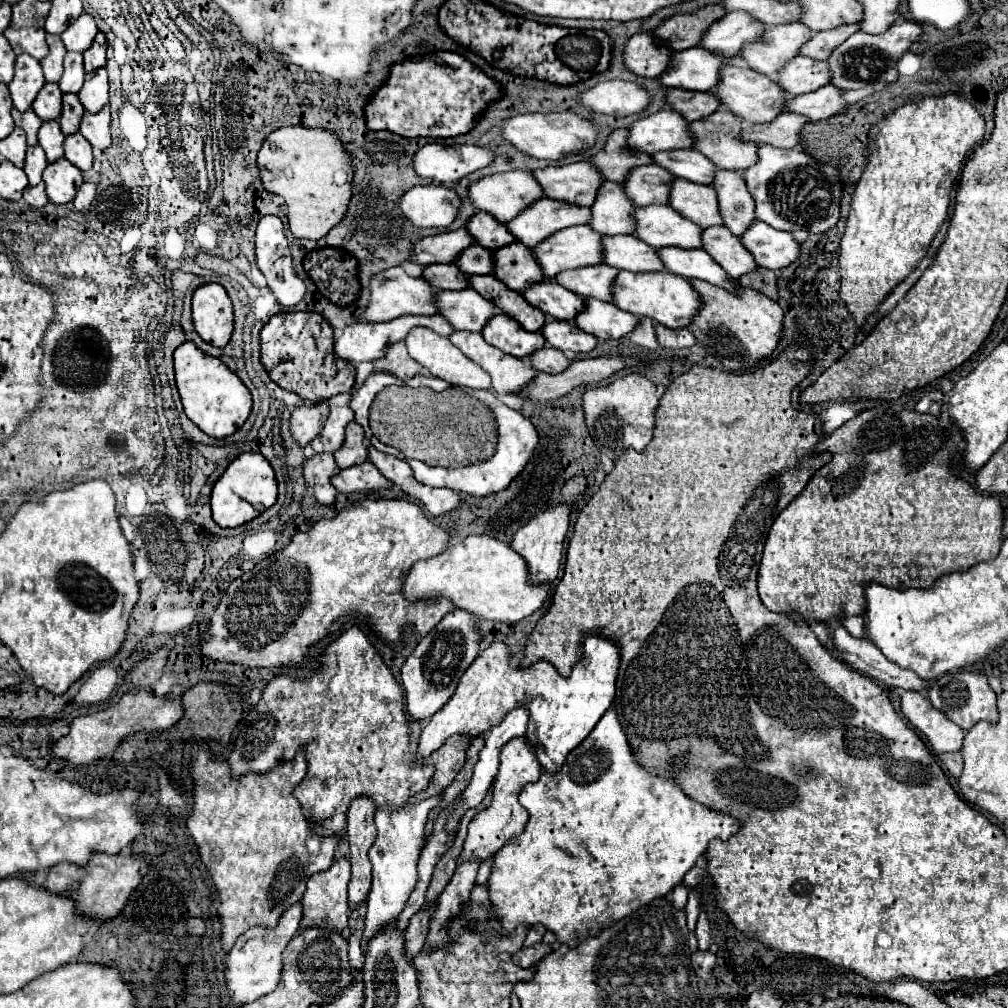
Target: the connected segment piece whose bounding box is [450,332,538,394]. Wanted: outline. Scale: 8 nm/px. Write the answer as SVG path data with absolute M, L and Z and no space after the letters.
M454 332L450 342L490 374L496 394L520 394L538 374L526 360L494 348L478 332Z

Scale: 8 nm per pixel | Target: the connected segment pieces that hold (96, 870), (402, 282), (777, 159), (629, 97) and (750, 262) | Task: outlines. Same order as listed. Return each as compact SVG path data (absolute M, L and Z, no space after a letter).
M94 854L86 868L78 868L70 862L56 864L54 868L50 868L42 888L46 888L48 892L70 896L76 904L78 916L88 916L90 920L96 920L96 922L110 922L120 914L130 892L140 884L146 872L148 872L148 866L140 858L134 858L134 856L124 858L120 854L114 854L114 856Z
M400 266L374 276L370 288L372 288L372 298L364 312L366 322L386 322L386 320L394 320L394 318L406 316L406 314L428 314L430 316L430 314L438 312L436 302L434 302L436 294L438 294L436 288L422 278L408 276Z
M760 144L758 164L744 172L746 184L756 200L756 218L776 230L808 230L826 232L840 220L842 178L840 170L832 164L816 162L800 148L786 150Z
M608 80L584 92L580 96L580 102L600 114L630 116L642 112L650 104L650 94L636 82Z
M726 226L706 228L702 234L702 242L704 250L734 278L750 274L758 268L754 256L744 248L742 240L734 236Z

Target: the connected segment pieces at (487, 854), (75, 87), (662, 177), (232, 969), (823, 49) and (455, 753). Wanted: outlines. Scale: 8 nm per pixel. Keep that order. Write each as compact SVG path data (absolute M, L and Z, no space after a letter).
M514 738L510 740L510 744L506 744L502 748L500 754L500 766L498 766L498 774L494 778L492 784L492 802L490 808L486 806L484 810L480 810L472 822L468 824L468 836L464 842L464 850L458 858L458 864L466 862L466 860L478 860L484 862L486 858L492 858L502 846L506 846L510 842L512 836L520 834L528 822L528 812L520 806L518 796L524 784L536 782L542 774L542 768L532 752L532 748L526 744L524 738Z
M68 52L64 58L64 74L62 74L62 80L58 82L58 86L64 94L78 94L82 84L84 84L82 54Z
M650 164L634 168L628 180L624 182L624 188L636 206L668 204L672 182L674 182L672 172L658 164Z
M294 904L282 914L276 928L250 928L242 936L238 936L236 944L228 952L228 960L224 968L224 976L226 976L224 982L234 1006L250 1004L278 986L282 972L282 950L300 932L300 920L302 920L302 908L300 904Z
M844 24L842 28L818 32L802 46L800 54L814 60L826 60L832 54L832 50L836 50L846 38L850 38L856 32L860 32L860 24Z
M452 736L438 752L434 752L430 758L426 758L424 762L434 764L434 768L436 768L434 776L430 780L428 790L414 796L408 804L416 804L424 798L432 798L432 796L442 794L452 784L452 780L456 778L456 774L460 772L460 768L466 762L466 746L468 746L466 736Z

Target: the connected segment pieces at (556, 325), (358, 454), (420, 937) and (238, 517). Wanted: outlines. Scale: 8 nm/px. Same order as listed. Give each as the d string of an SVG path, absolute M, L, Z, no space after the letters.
M548 320L542 328L546 342L562 352L572 350L576 354L590 352L596 346L596 338L588 332L582 332L574 322L566 320Z
M350 422L346 426L346 440L344 440L344 446L334 454L338 466L344 470L344 468L350 468L354 464L362 464L368 460L368 450L364 448L362 444L364 440L364 430L360 424L356 422Z
M432 904L428 910L420 910L410 918L410 926L406 930L406 942L404 942L404 958L406 960L414 960L414 956L422 950L424 940L426 940L426 932L428 932L428 924L430 924L430 916L434 912L436 904Z
M246 452L246 454L240 454L234 462L230 462L226 472L214 484L212 514L218 526L236 528L244 522L254 520L264 510L268 510L276 502L276 496L278 496L278 484L270 462L258 452Z

